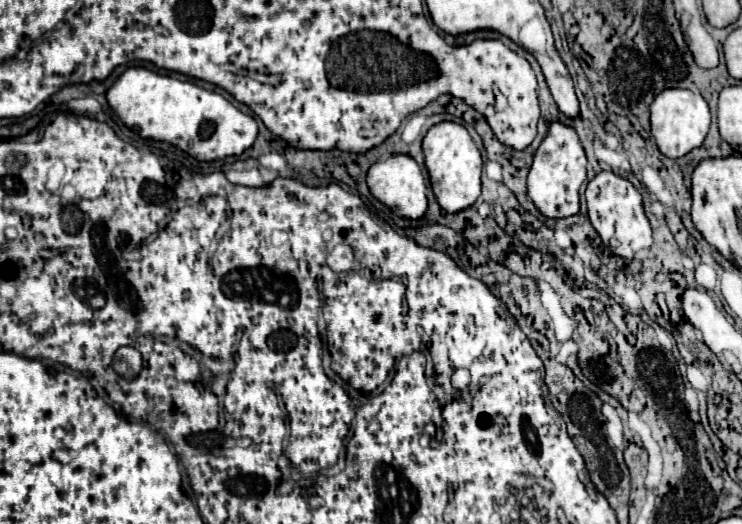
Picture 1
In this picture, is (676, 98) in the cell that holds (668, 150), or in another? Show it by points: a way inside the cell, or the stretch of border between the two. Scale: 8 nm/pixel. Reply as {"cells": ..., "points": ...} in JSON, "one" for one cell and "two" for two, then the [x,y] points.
{"cells":"one","points":[[667,124]]}

